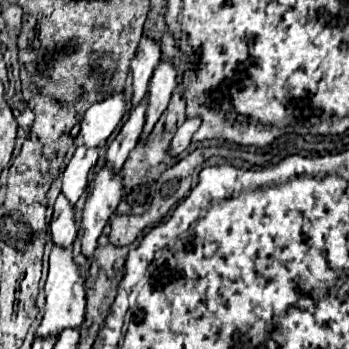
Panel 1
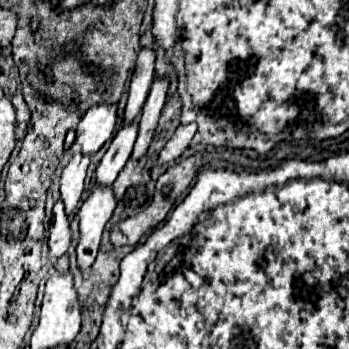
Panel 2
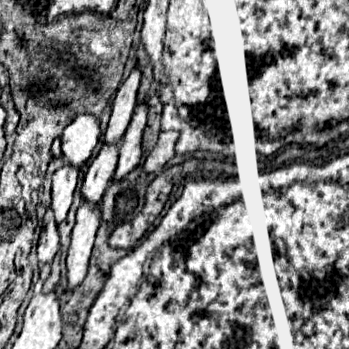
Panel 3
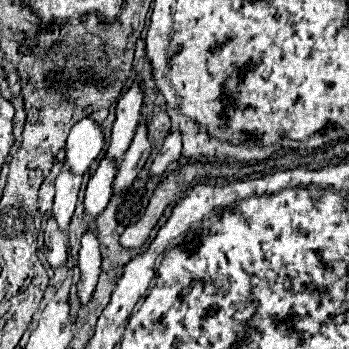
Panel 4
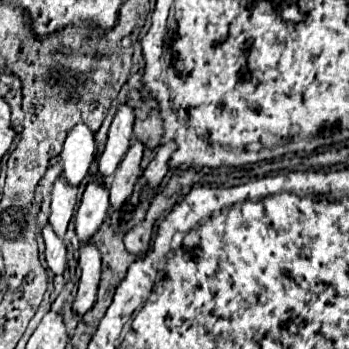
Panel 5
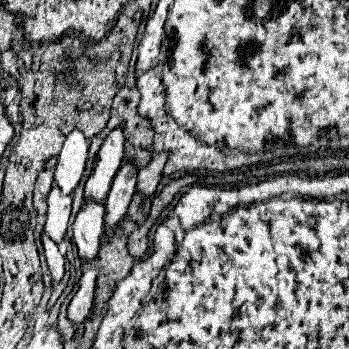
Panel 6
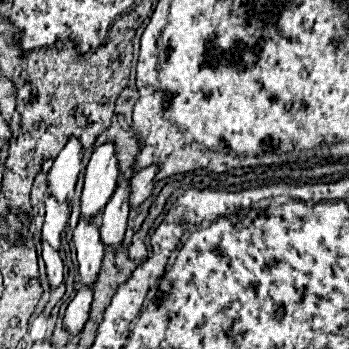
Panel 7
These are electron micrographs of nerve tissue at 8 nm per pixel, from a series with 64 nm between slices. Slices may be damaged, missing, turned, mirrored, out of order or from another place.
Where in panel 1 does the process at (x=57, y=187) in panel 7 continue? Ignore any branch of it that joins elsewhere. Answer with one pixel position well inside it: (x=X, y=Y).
(x=102, y=120)

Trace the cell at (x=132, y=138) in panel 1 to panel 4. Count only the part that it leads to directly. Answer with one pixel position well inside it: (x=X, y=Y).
(x=99, y=189)

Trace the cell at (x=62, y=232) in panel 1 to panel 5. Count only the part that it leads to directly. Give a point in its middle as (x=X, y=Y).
(x=55, y=249)

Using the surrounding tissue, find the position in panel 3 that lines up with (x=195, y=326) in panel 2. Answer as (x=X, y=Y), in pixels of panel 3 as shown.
(x=186, y=329)

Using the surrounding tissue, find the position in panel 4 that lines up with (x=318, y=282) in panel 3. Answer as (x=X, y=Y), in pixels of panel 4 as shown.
(x=316, y=283)

